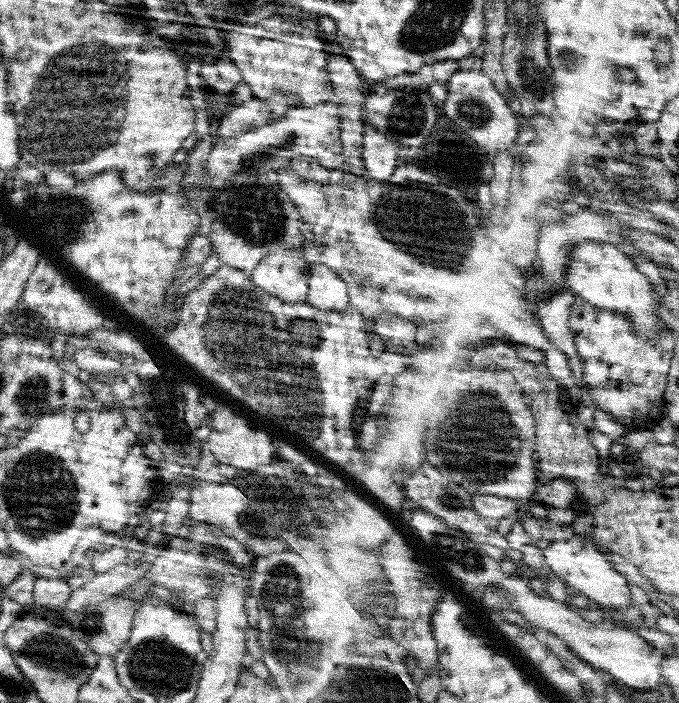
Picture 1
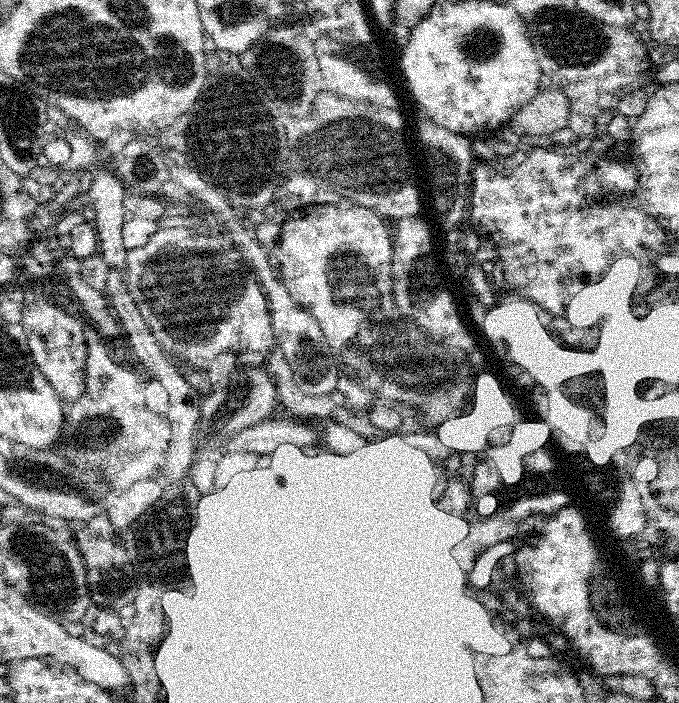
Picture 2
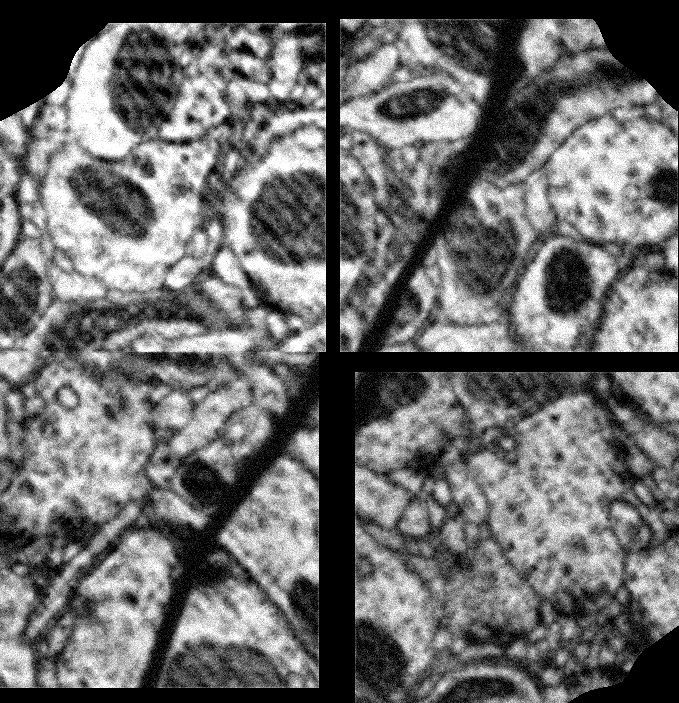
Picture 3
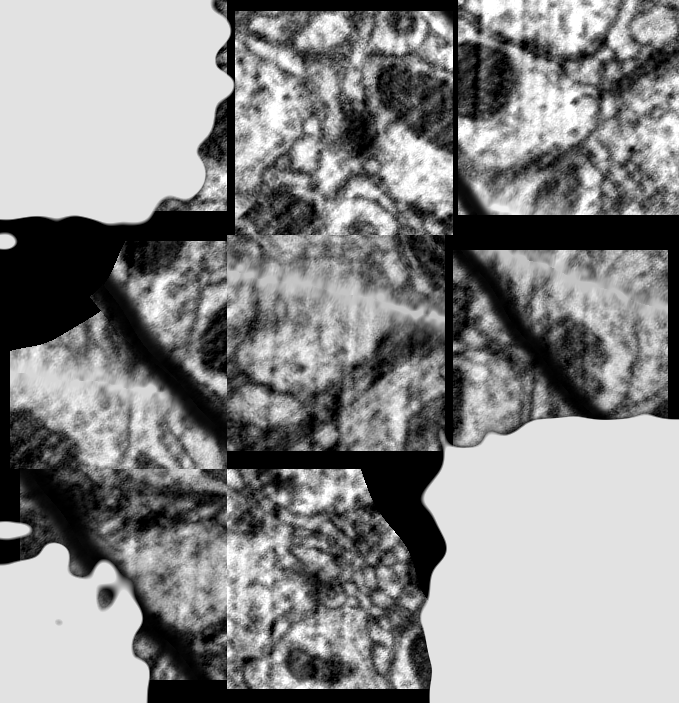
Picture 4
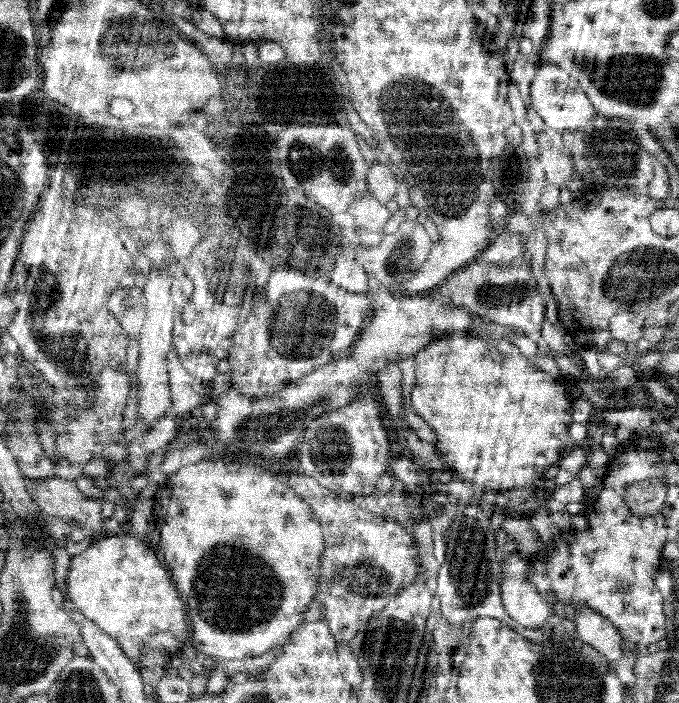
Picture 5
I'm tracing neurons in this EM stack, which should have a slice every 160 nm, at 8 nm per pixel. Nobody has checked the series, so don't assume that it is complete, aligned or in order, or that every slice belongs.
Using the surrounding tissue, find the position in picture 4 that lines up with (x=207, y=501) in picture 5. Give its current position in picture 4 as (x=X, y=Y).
(x=551, y=132)

